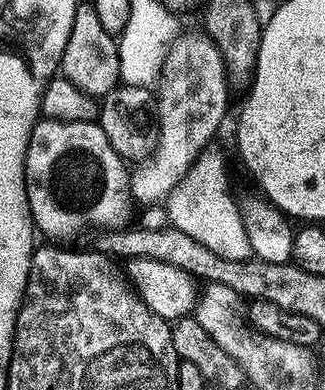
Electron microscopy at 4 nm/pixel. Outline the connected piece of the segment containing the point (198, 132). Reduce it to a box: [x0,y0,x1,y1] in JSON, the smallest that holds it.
[128,31,231,203]

